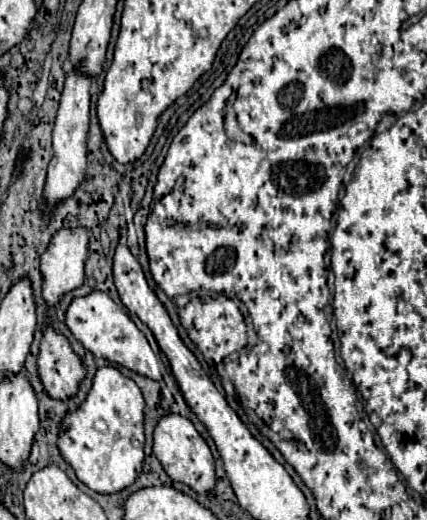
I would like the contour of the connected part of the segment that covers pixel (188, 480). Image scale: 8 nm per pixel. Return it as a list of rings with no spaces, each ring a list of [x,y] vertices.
[[[167,414],[159,420],[155,428],[155,436],[153,436],[153,454],[157,454],[157,460],[161,462],[165,472],[171,476],[171,480],[183,482],[191,486],[195,492],[209,492],[213,488],[215,464],[213,464],[211,450],[187,418],[179,414]]]

